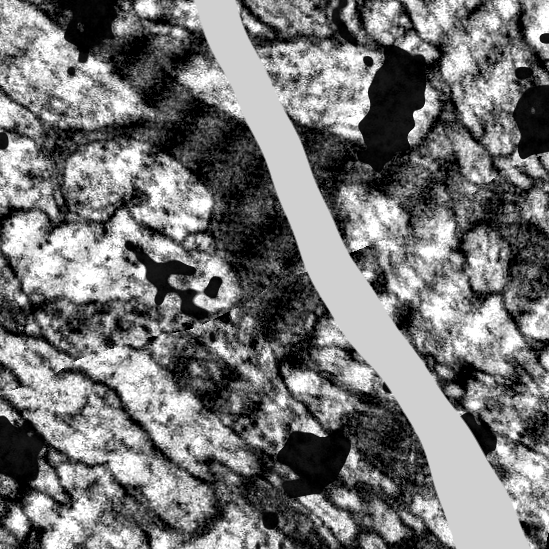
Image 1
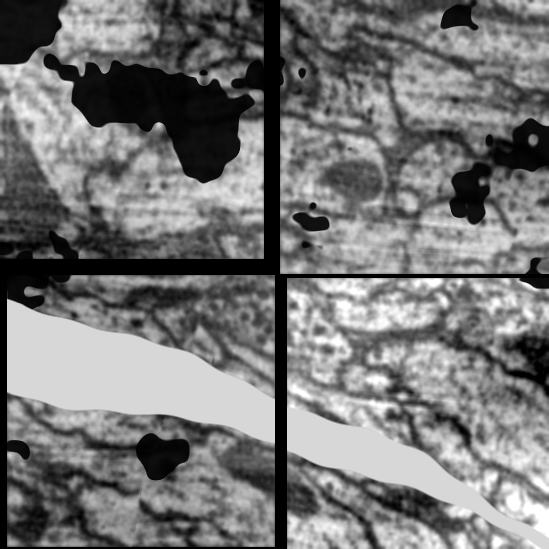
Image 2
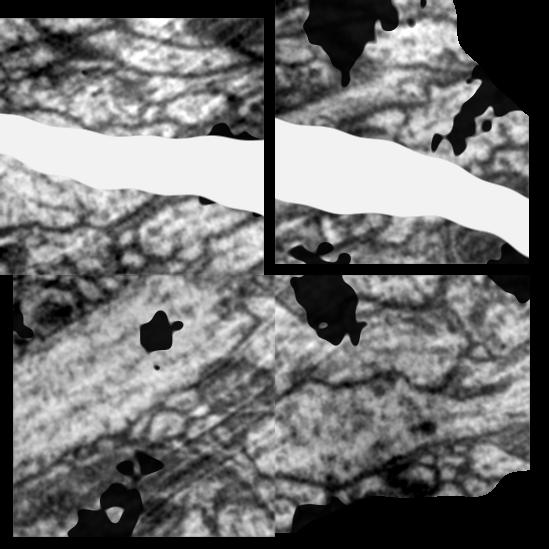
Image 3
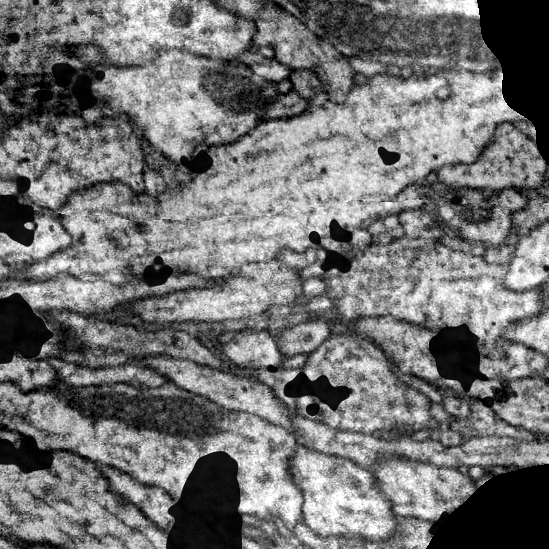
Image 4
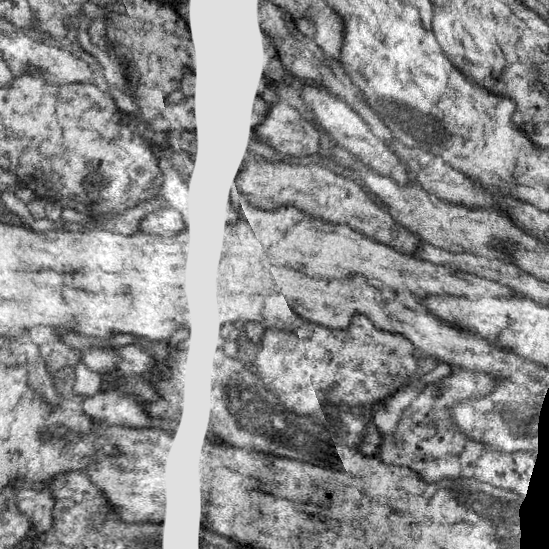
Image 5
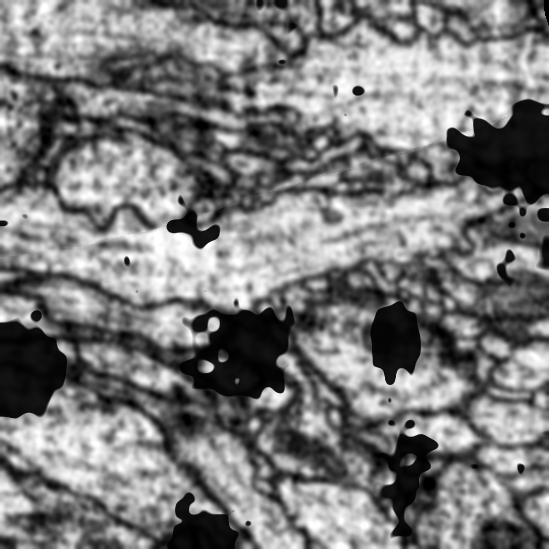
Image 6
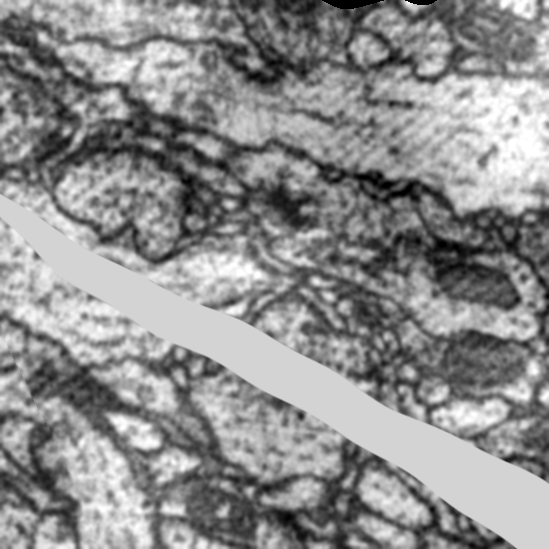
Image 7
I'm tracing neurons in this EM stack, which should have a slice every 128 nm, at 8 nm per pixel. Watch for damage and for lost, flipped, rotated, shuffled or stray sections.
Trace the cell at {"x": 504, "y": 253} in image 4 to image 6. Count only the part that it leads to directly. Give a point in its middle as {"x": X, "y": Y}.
{"x": 496, "y": 346}

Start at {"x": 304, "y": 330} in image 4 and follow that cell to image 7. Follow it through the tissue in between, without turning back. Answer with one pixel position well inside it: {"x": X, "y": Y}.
{"x": 173, "y": 462}

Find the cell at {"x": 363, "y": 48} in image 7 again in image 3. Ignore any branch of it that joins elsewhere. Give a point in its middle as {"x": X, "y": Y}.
{"x": 280, "y": 514}

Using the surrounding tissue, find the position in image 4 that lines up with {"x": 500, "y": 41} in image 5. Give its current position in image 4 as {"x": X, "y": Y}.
{"x": 60, "y": 517}

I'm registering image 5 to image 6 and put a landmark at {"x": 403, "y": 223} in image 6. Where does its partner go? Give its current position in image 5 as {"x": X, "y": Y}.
{"x": 60, "y": 285}

